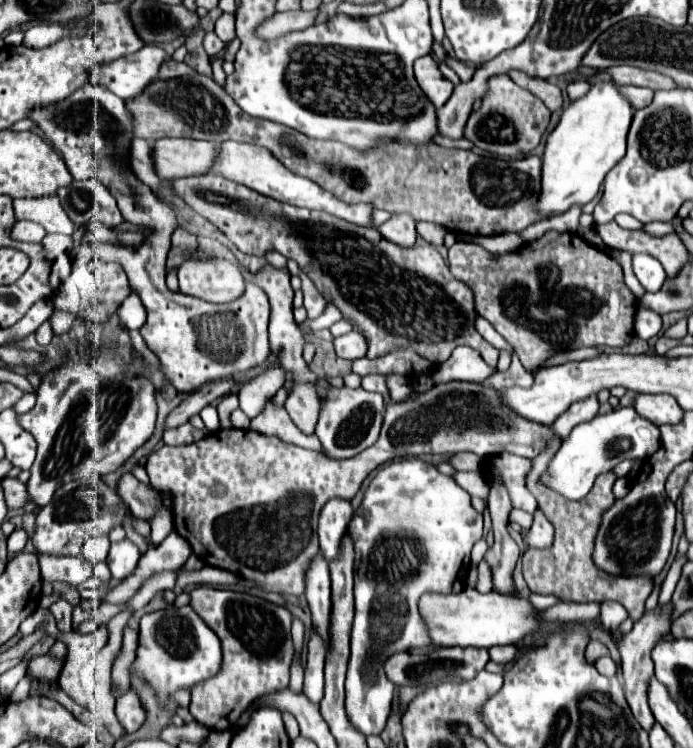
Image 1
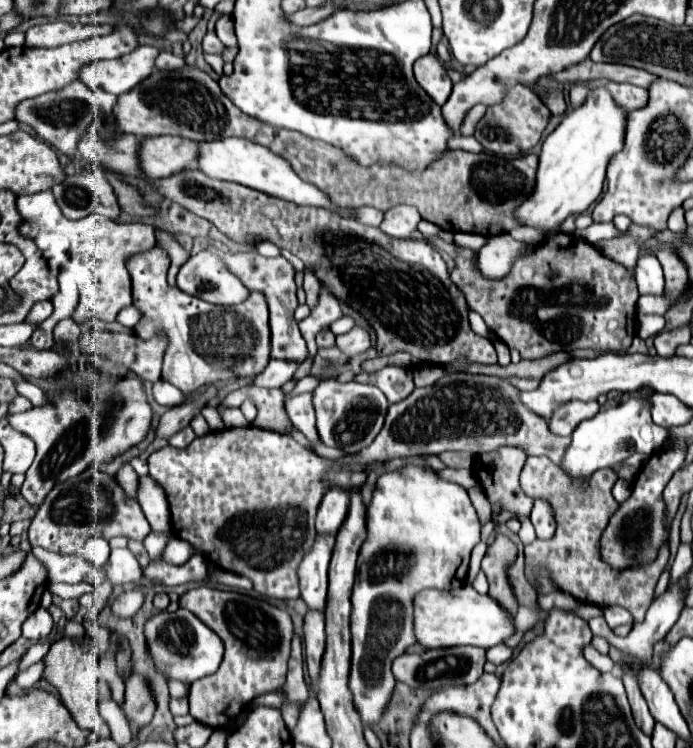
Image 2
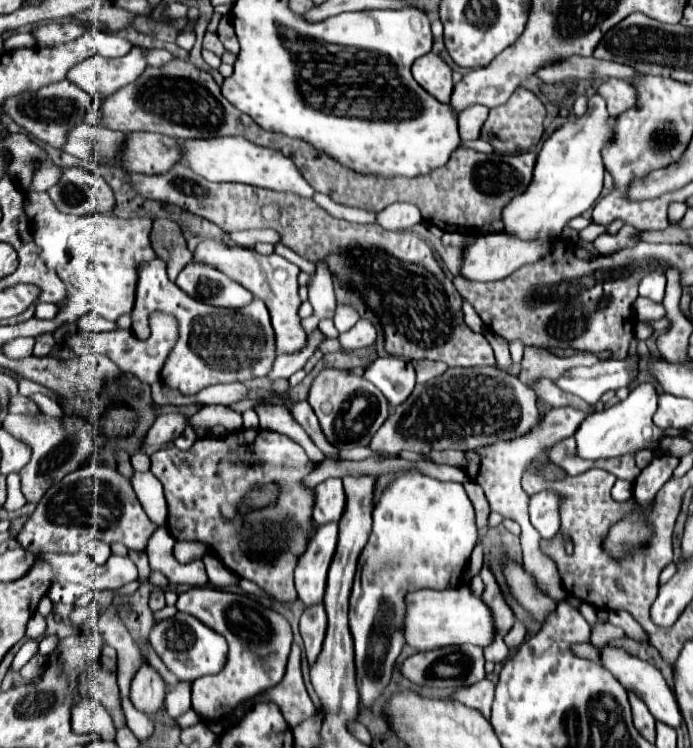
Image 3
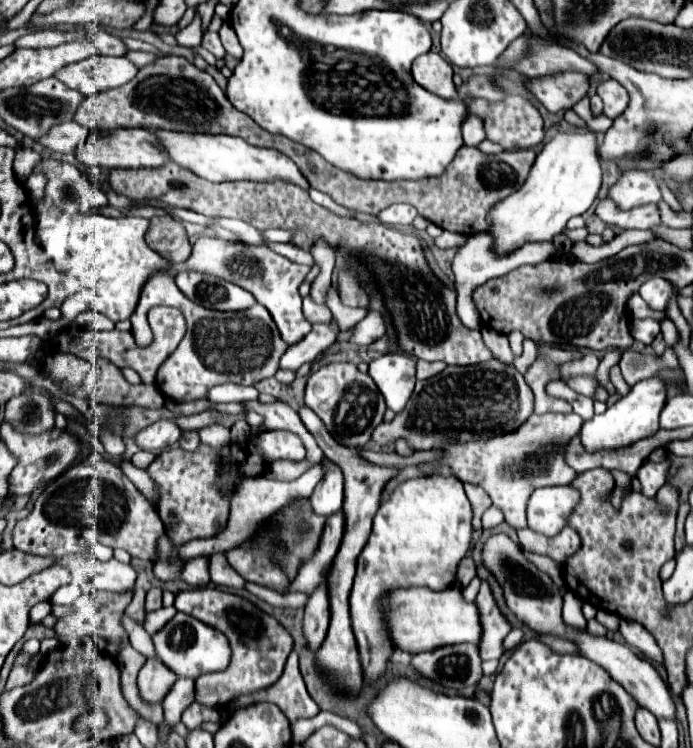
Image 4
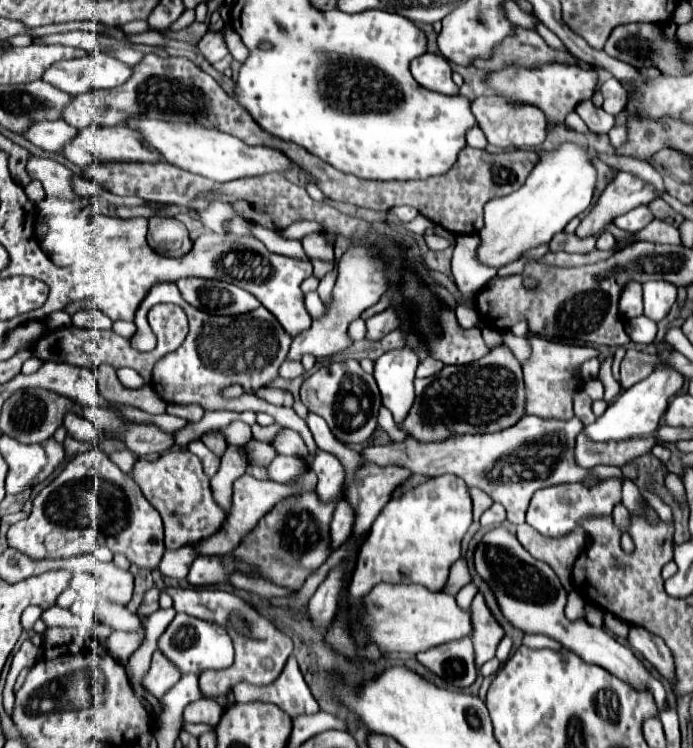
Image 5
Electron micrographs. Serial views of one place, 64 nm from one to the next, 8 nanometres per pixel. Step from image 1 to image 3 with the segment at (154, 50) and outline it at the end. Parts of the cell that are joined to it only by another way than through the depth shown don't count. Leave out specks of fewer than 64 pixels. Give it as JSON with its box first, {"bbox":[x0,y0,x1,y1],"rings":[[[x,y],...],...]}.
{"bbox":[68,46,148,96],"rings":[[[134,46],[128,56],[122,58],[100,58],[92,56],[68,72],[68,80],[78,84],[88,94],[110,96],[122,86],[138,80],[148,68],[146,48]]]}

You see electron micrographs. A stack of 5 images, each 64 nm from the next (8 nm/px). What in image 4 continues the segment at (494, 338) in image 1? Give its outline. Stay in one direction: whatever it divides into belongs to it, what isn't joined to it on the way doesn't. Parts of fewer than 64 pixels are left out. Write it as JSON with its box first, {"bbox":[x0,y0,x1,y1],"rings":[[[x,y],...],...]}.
{"bbox":[452,234,556,330],"rings":[[[474,234],[474,236],[468,236],[466,244],[462,248],[458,248],[456,256],[454,256],[454,262],[452,262],[452,270],[454,270],[454,276],[456,276],[456,292],[458,292],[458,316],[462,320],[462,324],[466,328],[472,328],[472,330],[480,330],[480,316],[476,314],[476,306],[470,298],[472,290],[492,278],[500,278],[512,270],[516,270],[518,266],[524,266],[524,264],[540,264],[542,260],[548,260],[550,256],[556,254],[556,248],[552,242],[532,242],[532,244],[524,244],[524,248],[516,248],[516,252],[510,252],[508,256],[496,256],[496,252],[492,252],[492,236],[488,234]]]}

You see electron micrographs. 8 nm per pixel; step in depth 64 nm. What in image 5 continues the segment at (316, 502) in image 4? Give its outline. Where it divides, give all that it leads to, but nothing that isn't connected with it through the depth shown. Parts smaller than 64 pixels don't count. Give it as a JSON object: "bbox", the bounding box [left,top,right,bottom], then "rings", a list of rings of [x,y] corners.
{"bbox":[312,450,344,504],"rings":[[[318,450],[312,462],[312,470],[318,474],[318,486],[316,494],[322,504],[336,504],[342,496],[342,484],[344,484],[344,468],[336,460],[336,456]]]}

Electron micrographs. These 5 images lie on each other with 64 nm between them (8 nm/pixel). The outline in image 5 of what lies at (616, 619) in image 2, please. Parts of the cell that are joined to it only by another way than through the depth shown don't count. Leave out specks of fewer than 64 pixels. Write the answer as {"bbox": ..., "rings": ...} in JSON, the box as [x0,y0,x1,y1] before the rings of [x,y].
{"bbox":[628,626,672,682],"rings":[[[630,626],[628,632],[628,644],[640,652],[664,678],[668,678],[668,682],[672,682],[672,656],[668,646],[664,644],[664,640],[660,640],[658,636],[646,632],[642,626]]]}

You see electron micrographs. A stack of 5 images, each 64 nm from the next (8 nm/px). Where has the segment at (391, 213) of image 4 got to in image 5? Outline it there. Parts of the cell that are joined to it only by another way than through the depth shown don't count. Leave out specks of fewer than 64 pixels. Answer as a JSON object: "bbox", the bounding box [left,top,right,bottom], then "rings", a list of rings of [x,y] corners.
{"bbox":[388,206,418,222],"rings":[[[394,206],[394,208],[390,208],[388,212],[394,214],[400,222],[410,222],[410,220],[418,214],[418,210],[412,208],[412,206]]]}

